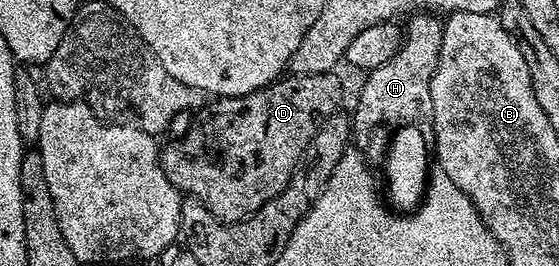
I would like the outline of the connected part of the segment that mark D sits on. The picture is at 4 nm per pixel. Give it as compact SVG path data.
M325 71L324 73L312 73L311 75L287 74L285 77L279 77L273 83L262 87L259 91L253 91L247 95L231 95L229 97L218 97L213 101L207 102L206 106L198 108L191 121L191 127L188 133L171 138L170 144L163 146L160 151L160 162L164 169L164 177L172 181L172 185L183 196L196 199L199 203L214 214L215 217L224 223L238 223L241 219L247 219L250 215L255 215L265 203L272 201L274 195L278 195L286 188L288 181L294 175L298 164L302 161L302 155L306 152L306 147L312 141L312 137L322 126L324 120L329 115L335 114L339 110L338 102L342 99L342 83L337 79L337 74Z

